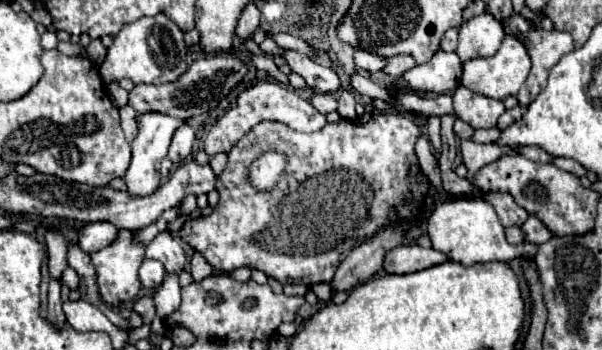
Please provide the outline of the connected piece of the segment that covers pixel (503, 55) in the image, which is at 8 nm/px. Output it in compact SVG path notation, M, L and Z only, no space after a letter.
M506 36L494 58L476 58L476 60L464 62L464 74L460 78L460 84L482 96L504 100L506 96L518 94L528 72L530 72L530 56L526 54L524 44L514 36Z

